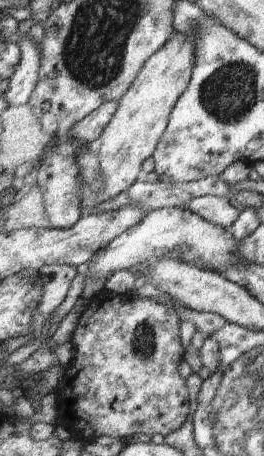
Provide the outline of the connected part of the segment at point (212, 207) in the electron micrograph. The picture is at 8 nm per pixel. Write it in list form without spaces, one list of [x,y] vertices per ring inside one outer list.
[[[203,196],[193,198],[187,204],[179,204],[178,209],[189,210],[205,218],[207,222],[217,224],[228,230],[237,218],[239,218],[240,211],[233,207],[226,198],[215,196]]]

